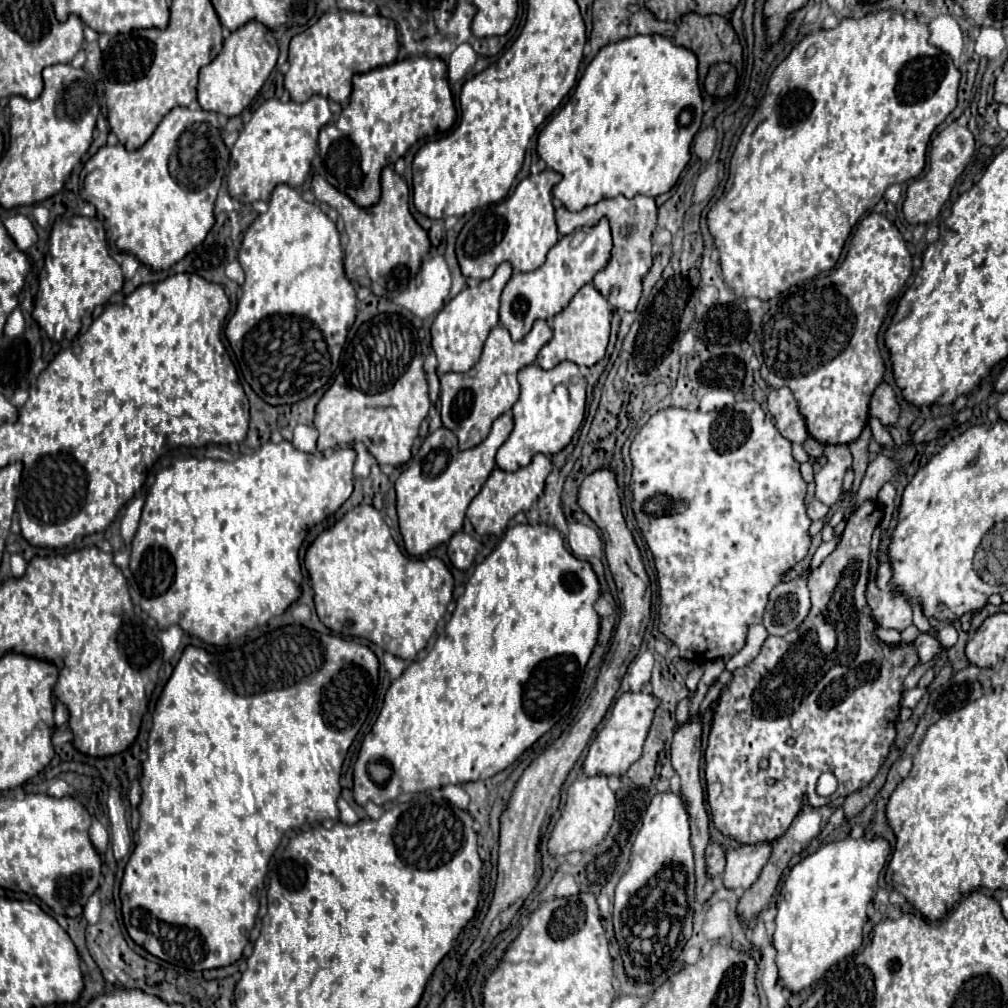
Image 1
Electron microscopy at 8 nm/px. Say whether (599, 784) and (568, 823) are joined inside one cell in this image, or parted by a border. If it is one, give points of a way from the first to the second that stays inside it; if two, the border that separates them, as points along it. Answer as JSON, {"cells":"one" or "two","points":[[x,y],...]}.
{"cells":"one","points":[[585,804]]}

